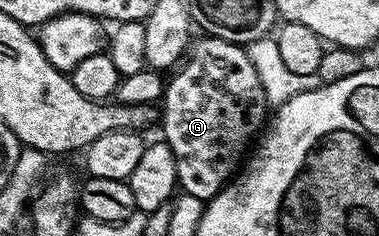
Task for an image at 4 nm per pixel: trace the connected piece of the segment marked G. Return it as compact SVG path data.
M204 35L202 39L196 39L190 45L185 63L174 73L176 76L172 80L166 81L161 101L161 124L163 120L162 139L169 150L173 150L178 187L186 195L206 202L212 200L240 171L253 141L260 135L268 119L269 105L261 86L261 78L257 78L257 70L253 70L253 62L249 62L247 57L246 47L225 42L216 36Z

